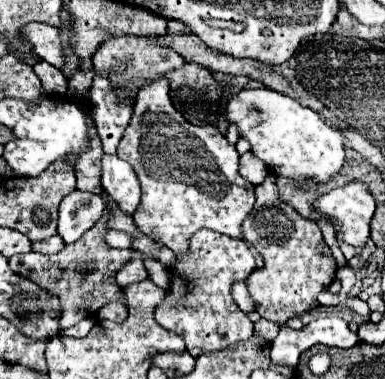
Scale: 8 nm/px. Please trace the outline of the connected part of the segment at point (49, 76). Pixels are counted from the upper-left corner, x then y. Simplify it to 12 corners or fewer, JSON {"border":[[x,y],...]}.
{"border":[[46,62],[34,64],[48,96],[66,96],[68,80]]}

